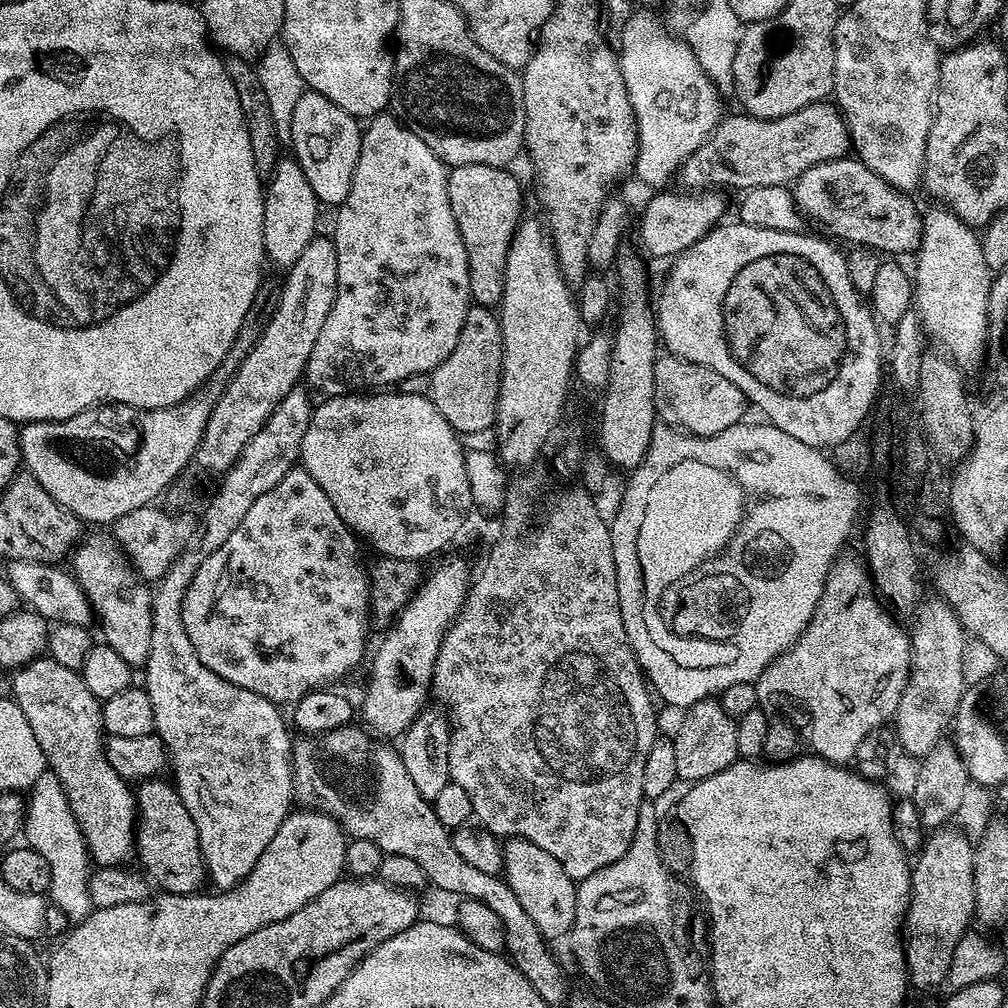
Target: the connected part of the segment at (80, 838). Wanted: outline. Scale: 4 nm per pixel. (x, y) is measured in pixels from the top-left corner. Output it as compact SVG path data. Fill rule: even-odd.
M50 770L43 772L36 785L30 789L22 836L23 839L28 839L25 840L27 847L42 854L42 858L46 858L46 862L50 866L52 871L51 899L69 913L78 911L83 904L87 905L89 903L88 877L90 873L88 845L84 843L84 836L70 810L70 802L62 790L62 782L58 782L58 778Z

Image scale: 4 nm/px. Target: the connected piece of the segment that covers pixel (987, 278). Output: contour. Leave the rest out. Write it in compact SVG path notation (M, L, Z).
M935 206L923 213L924 235L920 238L920 247L915 253L916 272L914 268L914 308L920 314L920 323L925 333L932 336L937 345L943 346L948 355L960 365L961 369L981 367L986 356L988 342L988 303L994 279L993 269L986 266L982 255L980 236L977 229L971 228L952 213L947 206Z

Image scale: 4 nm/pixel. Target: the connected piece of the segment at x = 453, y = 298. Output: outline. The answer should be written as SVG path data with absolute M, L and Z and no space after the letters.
M377 114L367 121L360 137L360 153L358 166L354 166L354 182L350 182L350 194L346 194L343 204L335 209L336 229L330 232L330 239L336 243L338 254L338 286L334 306L330 306L330 314L318 334L318 342L314 342L314 350L310 350L306 384L313 393L321 392L321 397L351 396L364 394L369 390L384 390L389 386L398 386L406 378L422 376L433 372L447 356L458 346L458 334L462 334L462 322L466 322L466 314L472 300L470 290L470 270L466 258L466 246L462 242L462 234L458 230L458 222L454 222L454 210L450 210L448 197L448 173L444 161L439 160L402 121L392 114Z

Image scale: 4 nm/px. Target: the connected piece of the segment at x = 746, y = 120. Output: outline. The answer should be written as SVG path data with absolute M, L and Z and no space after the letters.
M832 102L811 104L794 114L786 114L782 118L763 120L757 116L739 114L740 116L725 115L710 135L708 140L686 158L679 170L679 187L684 190L729 190L740 188L747 190L758 186L792 186L796 179L810 166L818 166L822 162L843 160L850 152L850 137L848 123L844 121L844 113Z

